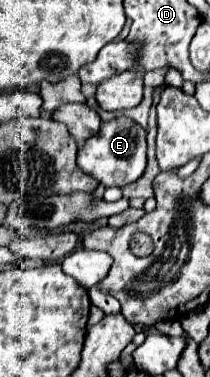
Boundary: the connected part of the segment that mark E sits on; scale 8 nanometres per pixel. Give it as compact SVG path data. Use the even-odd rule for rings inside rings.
M127 117L103 123L99 133L79 147L77 165L83 173L95 177L105 187L125 187L143 175L147 165L147 131Z

